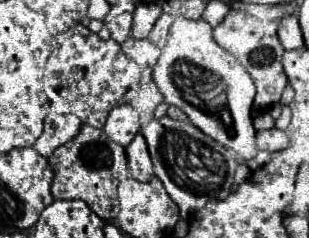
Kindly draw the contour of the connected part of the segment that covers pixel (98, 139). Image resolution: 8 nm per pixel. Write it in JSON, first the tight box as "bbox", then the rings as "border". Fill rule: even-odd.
{"bbox":[49,125,127,221],"border":[[[83,125],[81,131],[55,149],[55,153],[49,157],[49,163],[55,171],[53,181],[53,195],[55,199],[81,199],[89,205],[93,213],[97,213],[103,221],[115,221],[119,213],[119,197],[115,197],[115,185],[127,177],[127,155],[125,147],[115,145],[103,129],[97,129],[93,125]]]}

